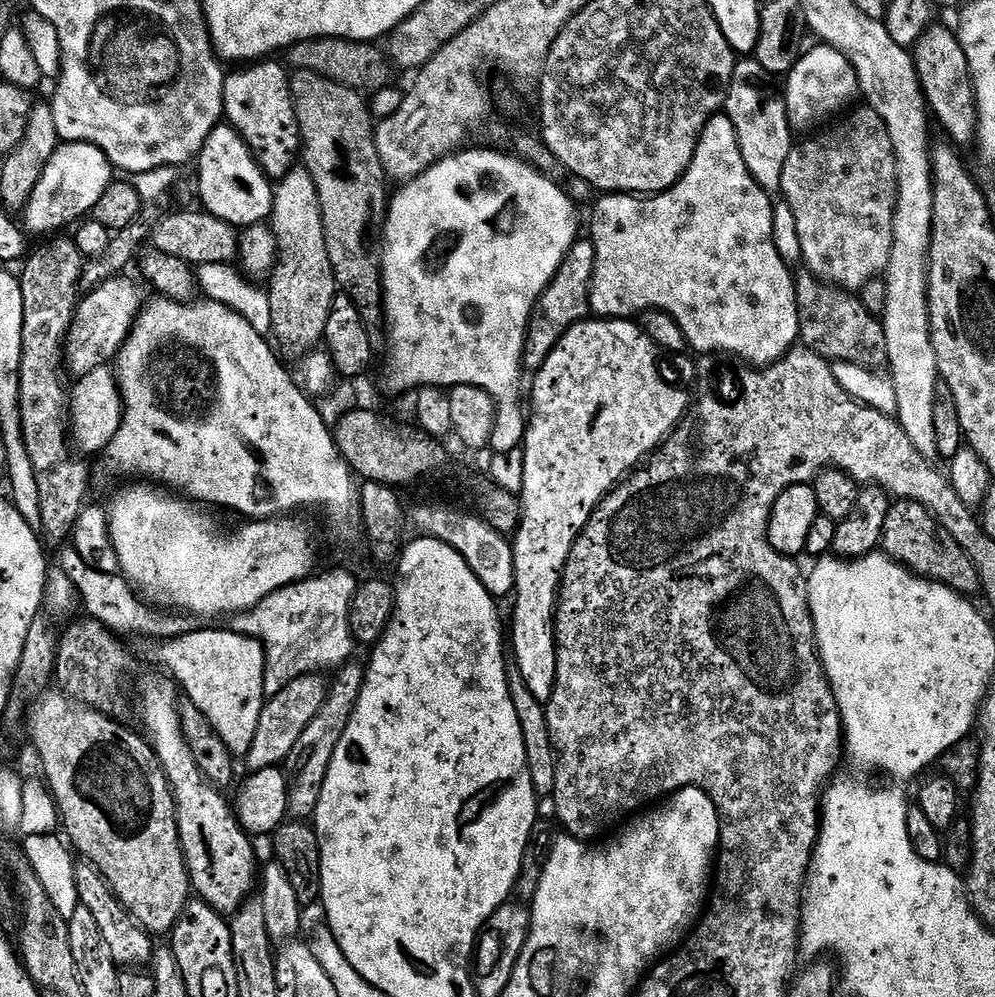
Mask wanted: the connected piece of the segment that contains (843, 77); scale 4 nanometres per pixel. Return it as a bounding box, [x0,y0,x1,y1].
[782,47,860,134]

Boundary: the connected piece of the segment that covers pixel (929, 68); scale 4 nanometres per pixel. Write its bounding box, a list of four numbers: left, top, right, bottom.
[914,22,978,145]

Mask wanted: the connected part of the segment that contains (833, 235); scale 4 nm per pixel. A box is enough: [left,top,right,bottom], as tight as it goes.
[780,106,896,290]

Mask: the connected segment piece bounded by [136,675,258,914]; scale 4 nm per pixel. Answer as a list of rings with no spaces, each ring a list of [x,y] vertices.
[[[167,675],[164,676],[144,676],[140,680],[140,697],[136,704],[140,707],[140,720],[145,728],[143,731],[156,757],[160,759],[160,769],[166,774],[176,800],[180,845],[191,887],[195,895],[206,901],[215,912],[231,914],[249,899],[251,892],[248,891],[251,888],[253,891],[258,880],[256,852],[251,844],[253,841],[249,833],[241,828],[233,805],[224,797],[227,795],[198,766],[184,734],[181,705],[176,705],[177,685]]]

